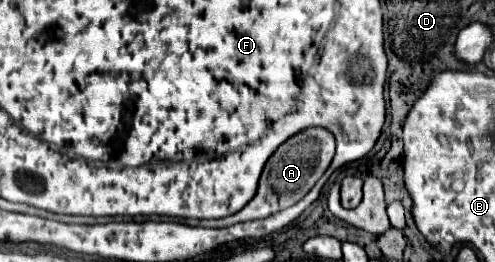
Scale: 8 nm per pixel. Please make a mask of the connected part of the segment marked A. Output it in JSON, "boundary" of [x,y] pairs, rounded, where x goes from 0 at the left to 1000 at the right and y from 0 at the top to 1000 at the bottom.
{"boundary":[[[618,489],[618,496],[602,504],[598,519],[582,527],[537,618],[533,656],[525,672],[517,748],[485,809],[477,809],[461,832],[448,832],[448,840],[432,840],[432,870],[453,870],[453,863],[469,863],[481,847],[501,847],[501,840],[521,840],[521,832],[541,832],[574,794],[594,786],[651,679],[651,664],[667,634],[671,603],[675,603],[671,504],[663,504],[655,489]]]}

